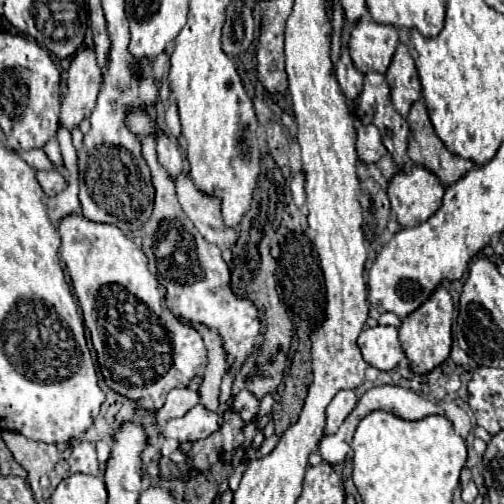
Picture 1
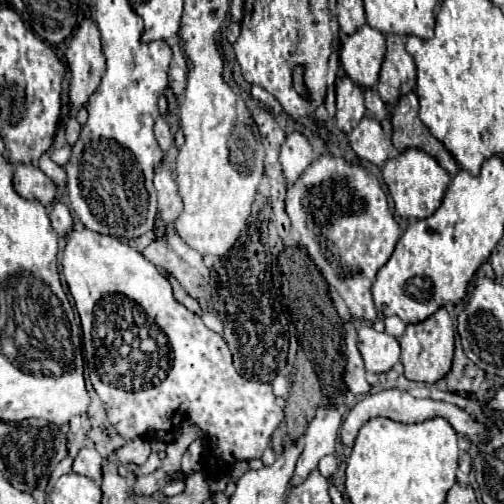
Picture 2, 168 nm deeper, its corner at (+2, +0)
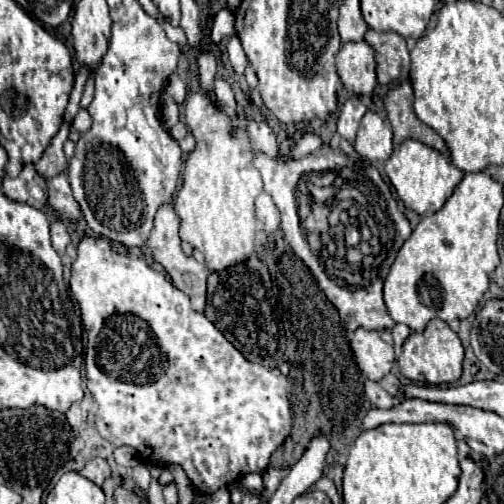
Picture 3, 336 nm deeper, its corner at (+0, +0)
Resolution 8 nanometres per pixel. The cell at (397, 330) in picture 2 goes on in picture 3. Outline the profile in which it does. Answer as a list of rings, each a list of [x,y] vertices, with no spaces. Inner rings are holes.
[[[395,324],[395,326],[391,328],[391,334],[393,334],[393,344],[395,344],[395,348],[399,350],[401,344],[405,342],[405,338],[411,334],[411,330],[409,330],[405,324]]]

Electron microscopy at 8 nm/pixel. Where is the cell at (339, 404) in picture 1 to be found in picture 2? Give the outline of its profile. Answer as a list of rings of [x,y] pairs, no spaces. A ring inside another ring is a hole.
[[[331,406],[331,408],[319,408],[317,416],[309,424],[305,436],[303,436],[303,452],[301,458],[297,460],[291,486],[299,486],[305,482],[305,478],[317,468],[317,462],[333,454],[339,442],[339,428],[341,428],[341,412]]]

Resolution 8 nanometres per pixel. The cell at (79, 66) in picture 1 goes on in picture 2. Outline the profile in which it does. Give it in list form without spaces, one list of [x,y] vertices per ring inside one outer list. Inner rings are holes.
[[[85,18],[73,32],[65,58],[71,70],[71,116],[75,116],[77,108],[89,100],[105,74],[105,56],[93,18]]]

